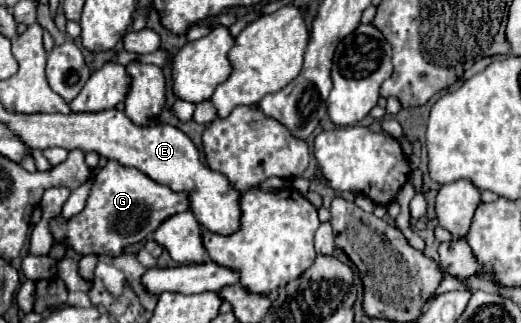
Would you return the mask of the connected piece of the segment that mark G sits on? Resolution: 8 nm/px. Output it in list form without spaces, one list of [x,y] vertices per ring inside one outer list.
[[[110,160],[98,174],[90,196],[86,200],[86,208],[64,222],[56,218],[52,222],[52,234],[56,242],[64,242],[80,254],[112,254],[118,256],[130,244],[152,236],[162,220],[176,212],[190,210],[188,192],[174,192],[168,186],[162,186],[150,180],[136,168],[124,168],[118,162]]]

